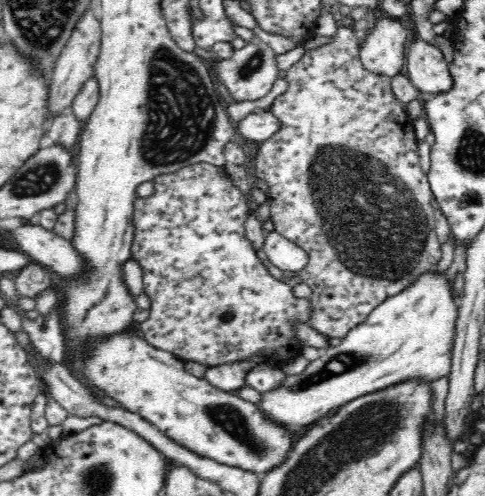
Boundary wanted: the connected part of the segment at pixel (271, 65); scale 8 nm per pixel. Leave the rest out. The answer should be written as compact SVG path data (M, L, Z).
M258 39L250 41L243 48L235 50L234 56L230 60L217 60L215 63L216 74L228 92L238 102L242 100L258 100L263 96L268 95L272 90L272 87L279 79L277 55L274 53L274 49L270 45L266 45L266 42Z

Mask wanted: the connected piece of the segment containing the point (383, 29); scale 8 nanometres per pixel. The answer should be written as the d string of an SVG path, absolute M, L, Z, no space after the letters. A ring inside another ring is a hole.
M391 16L374 20L373 28L360 50L362 64L370 72L392 78L404 66L408 28Z

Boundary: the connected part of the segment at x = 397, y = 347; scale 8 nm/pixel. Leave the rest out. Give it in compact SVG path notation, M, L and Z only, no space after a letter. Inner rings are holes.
M432 271L421 274L412 286L379 304L362 324L350 329L340 344L328 347L322 356L309 361L300 374L287 375L278 388L262 392L256 406L264 413L264 417L274 421L276 425L286 427L288 433L291 433L294 428L314 424L334 408L340 408L364 394L388 388L396 382L410 378L442 378L451 371L450 348L455 336L458 307L444 276Z

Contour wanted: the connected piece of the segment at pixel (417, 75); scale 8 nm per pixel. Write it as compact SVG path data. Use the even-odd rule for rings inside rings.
M416 37L414 42L410 44L408 64L406 64L406 68L408 68L407 76L420 92L430 92L430 94L434 95L448 91L453 84L449 65L450 64L444 60L444 56L439 48L428 44L428 42L425 42L422 38Z

